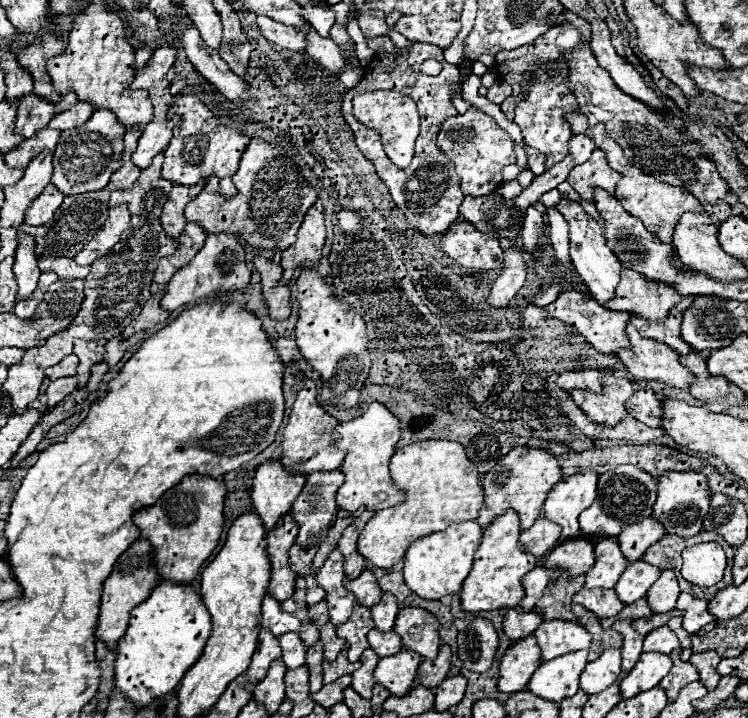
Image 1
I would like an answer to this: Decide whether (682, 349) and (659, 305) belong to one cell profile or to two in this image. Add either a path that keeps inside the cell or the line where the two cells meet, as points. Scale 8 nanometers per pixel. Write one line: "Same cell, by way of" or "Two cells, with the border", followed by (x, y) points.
Two cells, with the border (631, 315), (637, 314), (639, 317), (645, 318), (645, 321), (664, 321), (671, 309), (682, 301), (683, 296)

